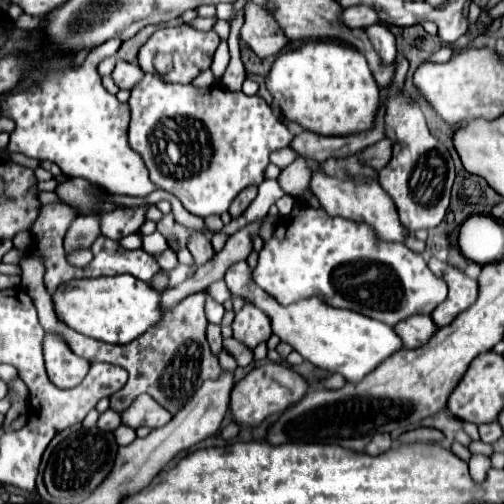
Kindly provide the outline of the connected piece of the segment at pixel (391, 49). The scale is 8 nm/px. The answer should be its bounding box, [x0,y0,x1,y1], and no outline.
[364,24,396,66]

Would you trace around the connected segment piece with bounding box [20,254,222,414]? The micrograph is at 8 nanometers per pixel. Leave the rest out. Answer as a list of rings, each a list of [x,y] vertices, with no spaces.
[[[28,254],[20,260],[20,266],[22,266],[22,288],[34,300],[34,306],[38,310],[38,318],[40,318],[40,324],[44,330],[62,334],[62,338],[66,338],[66,342],[70,344],[70,350],[74,354],[86,358],[88,362],[116,364],[128,372],[126,386],[110,396],[110,408],[112,410],[124,412],[140,394],[150,394],[170,414],[176,414],[192,398],[192,394],[198,390],[198,386],[206,378],[218,378],[220,376],[222,368],[218,364],[218,358],[210,352],[210,346],[206,342],[208,320],[204,314],[204,304],[206,304],[206,292],[204,290],[196,292],[192,296],[186,296],[178,306],[174,306],[170,310],[170,314],[164,316],[164,320],[158,326],[148,330],[136,342],[130,342],[126,346],[114,346],[114,344],[106,344],[106,342],[88,338],[84,334],[78,334],[76,330],[72,330],[68,326],[58,324],[58,320],[52,312],[52,308],[54,308],[52,298],[44,290],[44,284],[42,284],[44,270],[42,270],[40,258],[34,258]]]

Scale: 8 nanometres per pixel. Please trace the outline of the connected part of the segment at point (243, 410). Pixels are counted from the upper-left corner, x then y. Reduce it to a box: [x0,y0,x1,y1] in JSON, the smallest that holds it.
[230,362,308,426]

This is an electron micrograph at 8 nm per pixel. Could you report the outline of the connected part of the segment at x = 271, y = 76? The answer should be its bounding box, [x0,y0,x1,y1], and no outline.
[266,40,380,136]

